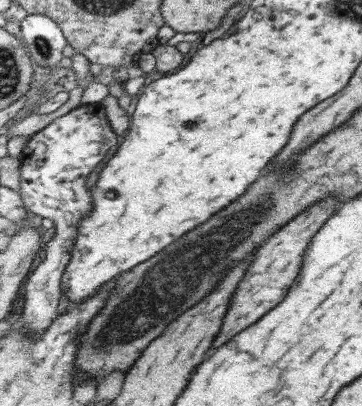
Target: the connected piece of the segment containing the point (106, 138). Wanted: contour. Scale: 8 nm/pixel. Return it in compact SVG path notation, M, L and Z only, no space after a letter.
M102 103L80 105L71 110L66 116L60 116L54 120L50 126L40 132L31 135L31 140L27 142L27 148L19 158L20 166L20 193L25 207L43 218L48 218L54 222L54 237L47 243L45 259L35 268L27 279L25 286L25 303L23 306L24 333L31 336L43 336L53 322L59 317L60 298L62 298L63 274L71 261L74 252L76 237L79 234L79 224L83 221L91 210L95 209L95 191L88 188L88 178L94 172L94 168L104 162L108 152L118 144L118 136L110 125L107 110Z

